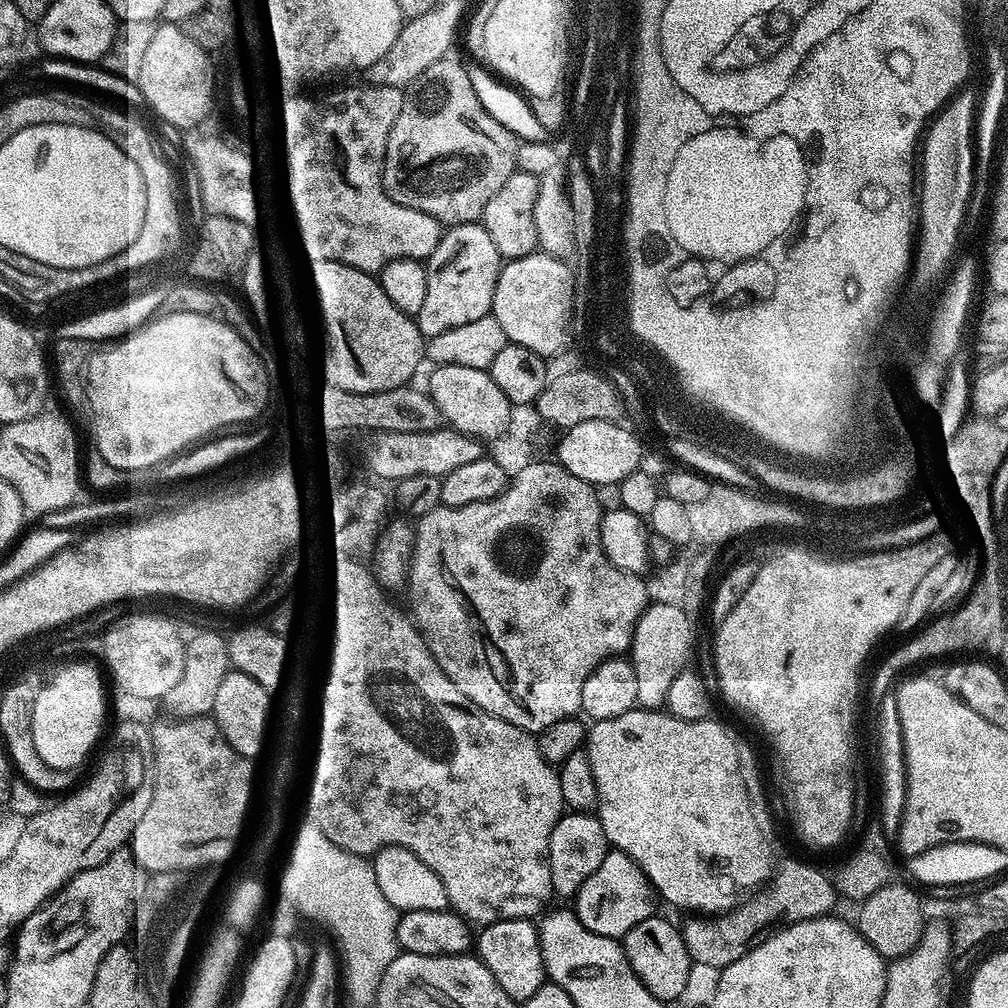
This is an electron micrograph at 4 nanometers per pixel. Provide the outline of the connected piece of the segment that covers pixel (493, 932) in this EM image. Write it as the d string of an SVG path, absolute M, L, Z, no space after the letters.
M531 919L499 920L497 924L487 925L478 936L478 956L484 965L494 974L498 986L506 990L512 1000L529 1000L546 982L546 973L540 953L540 934L537 925Z

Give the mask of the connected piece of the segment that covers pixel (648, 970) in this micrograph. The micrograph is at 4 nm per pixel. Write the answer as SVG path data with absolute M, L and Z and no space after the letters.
M654 914L631 928L622 938L624 953L634 970L634 974L654 994L654 998L671 1002L677 1000L687 984L687 976L694 963L692 955L686 950L683 931L676 928L660 914Z

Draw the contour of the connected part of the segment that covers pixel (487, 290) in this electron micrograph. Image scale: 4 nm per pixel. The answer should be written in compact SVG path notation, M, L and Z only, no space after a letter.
M480 222L463 225L459 232L460 237L457 238L456 244L460 249L457 250L456 257L442 269L442 283L446 294L442 312L449 320L447 323L454 328L474 322L493 311L496 287L502 279L502 257L495 237Z

